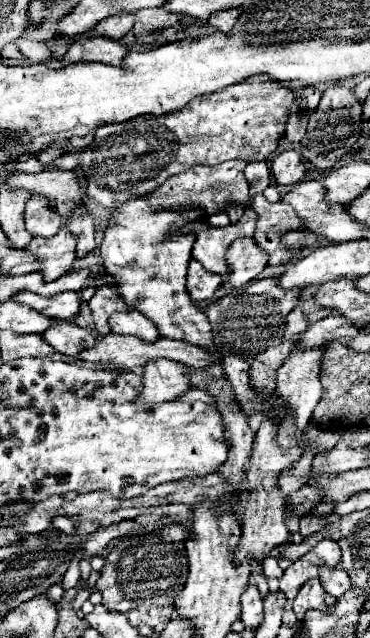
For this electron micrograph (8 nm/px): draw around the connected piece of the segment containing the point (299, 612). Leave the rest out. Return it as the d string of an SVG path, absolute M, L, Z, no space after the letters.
M309 579L309 583L305 583L295 601L293 601L293 611L297 615L297 619L301 621L305 617L307 609L321 609L321 611L329 611L331 605L335 603L335 597L331 597L329 593L325 593L323 585L319 579Z

